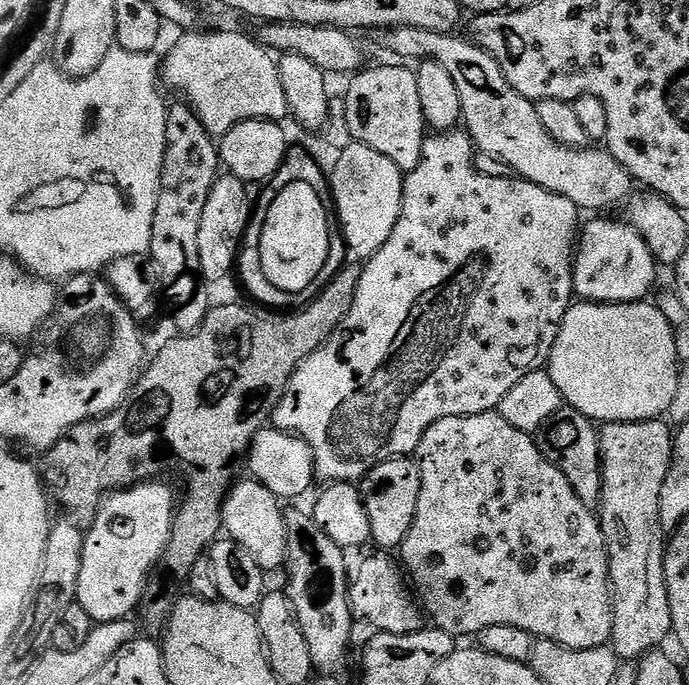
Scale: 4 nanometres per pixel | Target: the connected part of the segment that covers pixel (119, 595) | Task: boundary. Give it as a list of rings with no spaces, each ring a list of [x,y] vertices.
[[[145,482],[134,488],[125,488],[123,492],[113,492],[101,504],[95,520],[87,529],[75,603],[80,604],[81,610],[96,624],[129,619],[139,609],[144,586],[168,549],[172,523],[176,521],[178,511],[178,496],[172,493],[170,485],[156,483],[160,482]]]

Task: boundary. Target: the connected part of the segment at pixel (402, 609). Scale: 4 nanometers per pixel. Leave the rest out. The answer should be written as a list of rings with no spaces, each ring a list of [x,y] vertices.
[[[376,555],[380,556],[372,556],[369,560],[362,561],[360,569],[357,572],[355,569],[354,575],[351,577],[348,601],[352,607],[353,617],[357,621],[365,620],[366,623],[373,624],[376,632],[410,634],[421,631],[425,627],[426,616],[401,565],[395,559],[392,561],[388,557],[391,555]]]

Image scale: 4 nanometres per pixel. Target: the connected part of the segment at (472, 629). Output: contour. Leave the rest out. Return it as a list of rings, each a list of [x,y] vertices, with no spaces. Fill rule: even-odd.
[[[499,411],[473,416],[451,416],[434,422],[434,426],[422,434],[422,442],[417,446],[414,456],[420,465],[418,510],[410,526],[410,534],[406,534],[398,549],[398,556],[401,556],[399,559],[403,571],[410,577],[423,611],[435,627],[454,637],[463,638],[475,637],[490,626],[518,626],[518,630],[526,630],[534,638],[553,640],[574,650],[603,648],[611,641],[614,626],[612,583],[608,581],[608,551],[597,513],[587,508],[578,494],[574,494],[574,486],[566,482],[566,476],[562,470],[558,470],[558,466],[551,464],[540,453],[539,446],[529,433],[514,430],[514,426],[510,426],[510,422],[506,422]]]

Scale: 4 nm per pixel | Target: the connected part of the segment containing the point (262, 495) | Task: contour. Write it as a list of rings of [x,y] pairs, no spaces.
[[[245,478],[244,481],[233,483],[222,501],[222,528],[234,541],[238,542],[258,562],[265,573],[272,574],[275,568],[285,567],[286,526],[284,525],[285,509],[266,486],[257,480]]]

